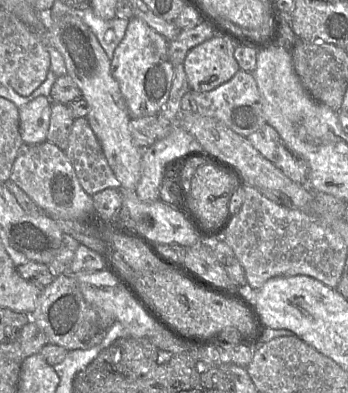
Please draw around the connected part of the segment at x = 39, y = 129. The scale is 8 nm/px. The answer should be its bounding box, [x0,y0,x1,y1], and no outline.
[19,96,51,144]

